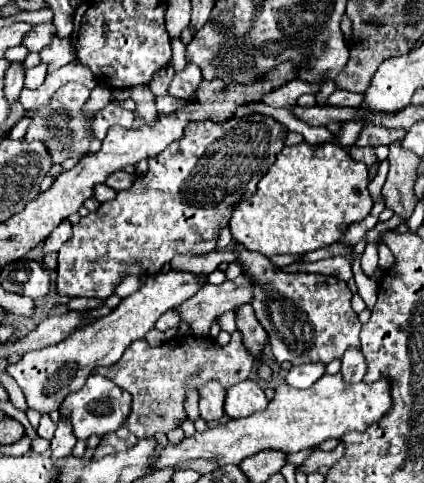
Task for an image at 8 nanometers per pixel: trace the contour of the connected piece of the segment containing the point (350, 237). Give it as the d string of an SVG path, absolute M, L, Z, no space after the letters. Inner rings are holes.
M367 216L363 222L357 222L357 224L349 226L349 230L343 236L343 242L355 246L365 236L365 232L369 232L371 228L375 228L375 224L377 224L377 218L375 216Z

